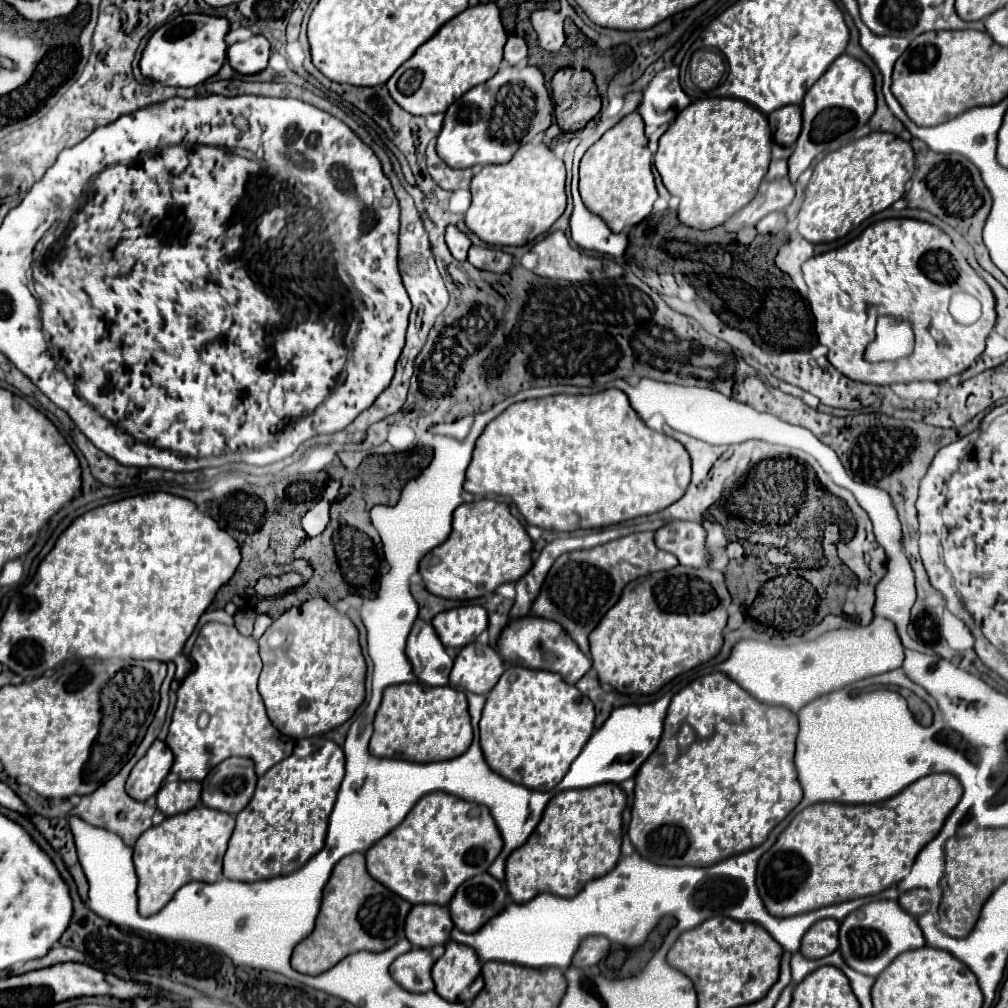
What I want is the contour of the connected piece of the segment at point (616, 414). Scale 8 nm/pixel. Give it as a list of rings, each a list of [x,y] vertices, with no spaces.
[[[605,389],[593,395],[527,399],[507,407],[479,435],[463,487],[481,497],[511,497],[529,525],[549,531],[577,531],[663,511],[685,495],[689,479],[691,461],[685,447],[663,433],[651,431],[627,403],[623,391]]]

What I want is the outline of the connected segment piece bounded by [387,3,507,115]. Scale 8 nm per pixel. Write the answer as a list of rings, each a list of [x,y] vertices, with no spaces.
[[[495,3],[467,7],[461,15],[453,17],[445,23],[429,41],[425,41],[405,65],[413,65],[423,71],[423,83],[413,95],[403,95],[397,91],[397,79],[387,81],[387,89],[393,101],[403,107],[411,115],[429,115],[429,113],[445,113],[447,107],[467,93],[471,87],[491,79],[501,63],[503,45],[507,41],[507,33],[501,25],[499,9]]]

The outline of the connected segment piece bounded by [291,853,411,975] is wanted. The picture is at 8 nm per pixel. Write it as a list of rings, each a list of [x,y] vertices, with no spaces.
[[[351,853],[343,857],[325,889],[315,929],[305,937],[291,955],[291,967],[299,973],[319,975],[357,951],[385,951],[403,939],[403,923],[411,905],[375,881],[365,869],[365,855]]]

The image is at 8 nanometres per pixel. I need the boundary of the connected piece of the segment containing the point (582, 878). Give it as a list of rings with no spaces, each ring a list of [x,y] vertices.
[[[595,785],[557,793],[545,807],[543,819],[529,839],[505,863],[505,885],[515,903],[525,903],[539,893],[575,897],[585,883],[611,871],[621,855],[621,813],[627,805],[619,785]]]

